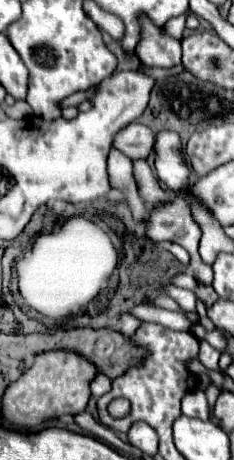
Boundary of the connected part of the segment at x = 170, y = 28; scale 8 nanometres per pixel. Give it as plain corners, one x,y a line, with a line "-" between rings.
178,16
178,18
172,18
164,24
164,30
168,34
172,34
174,38
182,38
182,30
184,30
184,16

